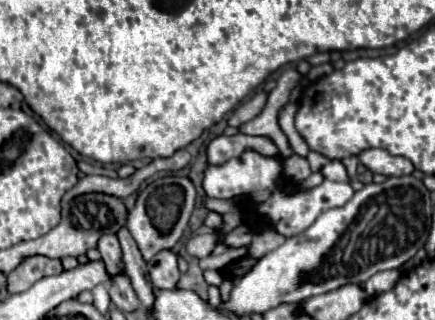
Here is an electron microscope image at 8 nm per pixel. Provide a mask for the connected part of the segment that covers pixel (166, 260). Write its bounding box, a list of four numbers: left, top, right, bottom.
[148,251,180,291]

